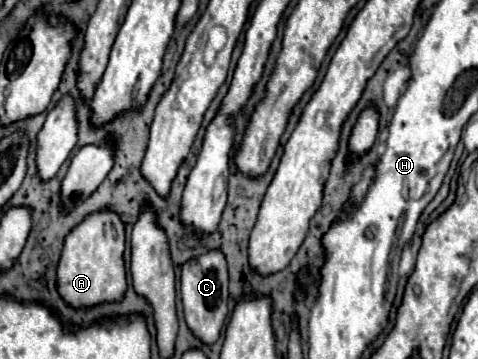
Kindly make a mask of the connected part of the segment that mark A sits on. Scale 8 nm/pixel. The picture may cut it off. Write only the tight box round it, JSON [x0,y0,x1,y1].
[58,207,126,307]

